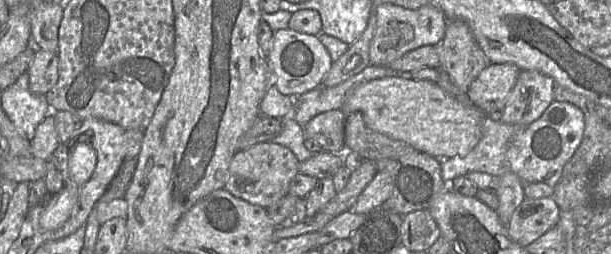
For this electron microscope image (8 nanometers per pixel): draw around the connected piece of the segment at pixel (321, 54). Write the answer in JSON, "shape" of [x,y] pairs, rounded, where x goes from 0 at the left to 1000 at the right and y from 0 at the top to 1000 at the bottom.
{"shape":[[[471,110],[448,126],[437,240],[445,327],[462,370],[471,378],[491,378],[522,343],[545,252],[537,197],[519,138],[489,130]]]}

